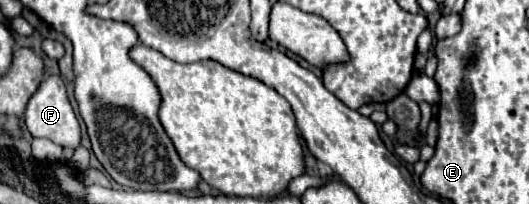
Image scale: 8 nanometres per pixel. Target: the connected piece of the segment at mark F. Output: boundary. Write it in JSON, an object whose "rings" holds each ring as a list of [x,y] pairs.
{"rings":[[[47,75],[41,85],[37,87],[37,91],[33,93],[33,97],[27,103],[25,109],[25,125],[29,129],[29,133],[33,137],[45,137],[51,139],[53,143],[61,145],[61,147],[73,147],[77,149],[81,145],[81,129],[79,129],[79,121],[75,117],[75,111],[67,99],[67,91],[65,91],[65,83],[59,75]]]}

